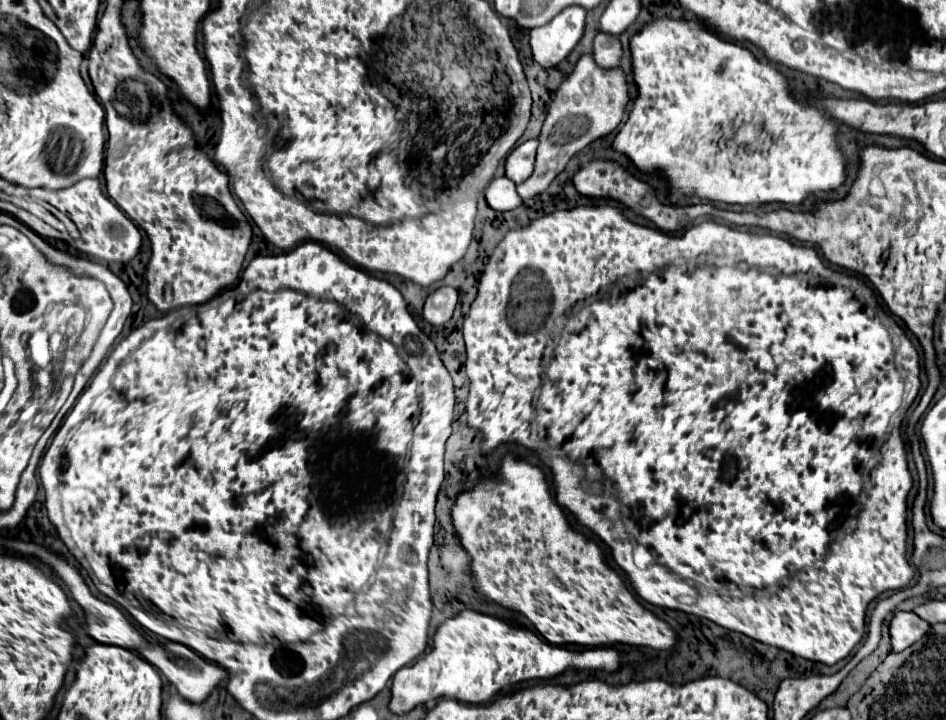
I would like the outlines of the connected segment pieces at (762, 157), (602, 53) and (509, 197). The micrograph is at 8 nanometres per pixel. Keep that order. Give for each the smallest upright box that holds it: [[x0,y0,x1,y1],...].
[[613,19,847,207],[593,33,623,67],[485,177,521,211]]

